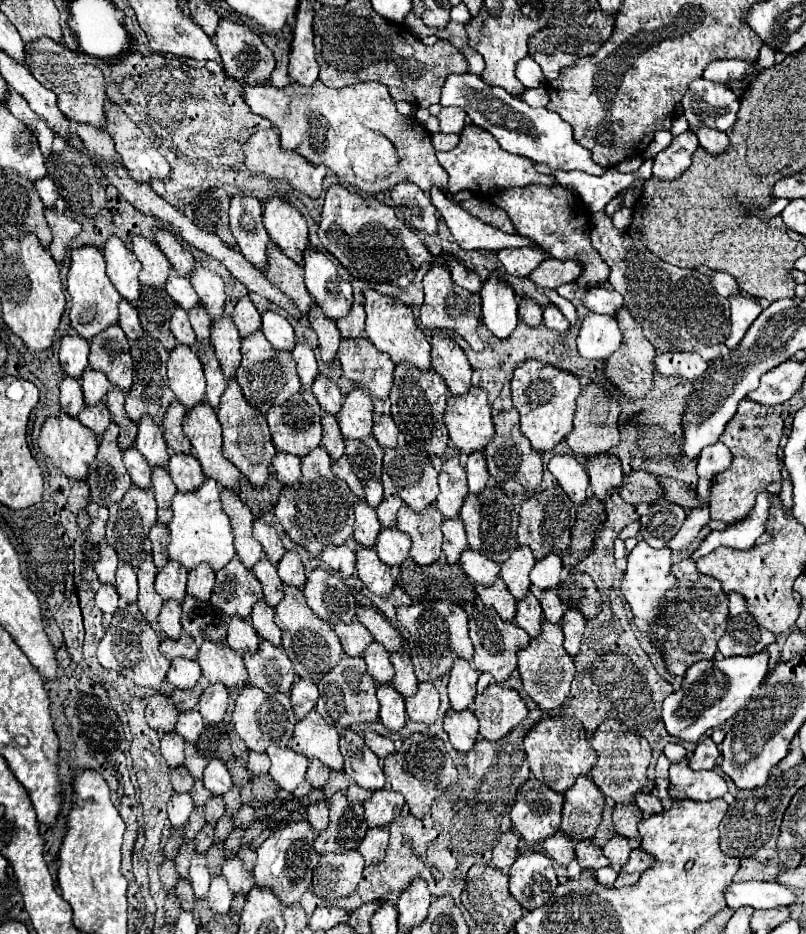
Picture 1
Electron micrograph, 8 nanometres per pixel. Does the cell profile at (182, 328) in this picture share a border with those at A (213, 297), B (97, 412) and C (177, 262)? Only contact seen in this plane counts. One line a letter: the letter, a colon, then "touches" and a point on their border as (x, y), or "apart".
A: apart
B: apart
C: apart

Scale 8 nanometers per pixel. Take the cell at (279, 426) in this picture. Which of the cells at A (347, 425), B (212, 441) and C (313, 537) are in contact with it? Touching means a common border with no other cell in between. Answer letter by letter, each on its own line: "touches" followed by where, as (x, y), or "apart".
A: apart
B: apart
C: touches (310, 451)

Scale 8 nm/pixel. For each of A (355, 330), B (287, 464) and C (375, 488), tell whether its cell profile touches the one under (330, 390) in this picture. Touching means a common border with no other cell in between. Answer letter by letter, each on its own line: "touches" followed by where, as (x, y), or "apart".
A: apart
B: apart
C: apart

